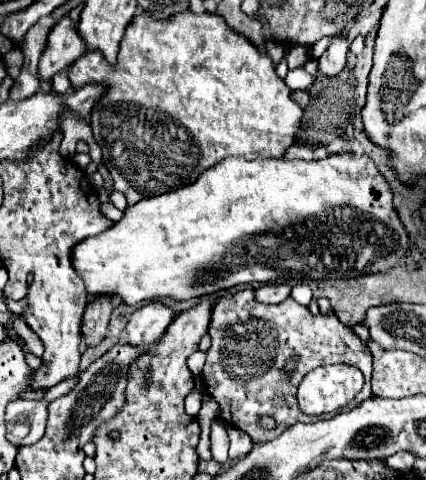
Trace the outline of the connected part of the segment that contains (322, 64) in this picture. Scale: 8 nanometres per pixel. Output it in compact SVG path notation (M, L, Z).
M335 37L333 43L327 47L327 51L319 57L319 71L327 77L339 75L345 67L347 51L349 51L347 41L343 37Z

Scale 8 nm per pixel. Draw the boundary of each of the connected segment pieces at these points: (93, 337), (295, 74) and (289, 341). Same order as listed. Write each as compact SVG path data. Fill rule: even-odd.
M103 295L103 299L91 299L91 303L87 303L83 323L81 323L85 347L97 345L107 335L107 325L113 307L115 307L115 299L111 299L111 295Z
M303 67L289 71L289 75L285 77L285 85L289 89L309 89L311 83L313 83L313 77Z
M245 289L233 295L225 295L217 301L211 315L209 335L213 343L207 351L207 361L201 373L205 389L221 405L221 419L227 425L245 431L253 443L275 439L295 423L318 420L318 417L303 415L295 399L301 379L315 367L329 363L347 363L365 375L365 385L351 402L351 409L372 396L369 385L371 353L367 353L363 341L351 331L351 327L335 319L335 313L329 313L327 317L313 317L307 307L295 303L293 299L287 299L279 305L265 305L255 299L253 289ZM259 325L267 325L271 331L261 333ZM293 355L299 355L297 369L291 377L285 377L281 369ZM263 415L273 417L277 427L261 427L259 421Z

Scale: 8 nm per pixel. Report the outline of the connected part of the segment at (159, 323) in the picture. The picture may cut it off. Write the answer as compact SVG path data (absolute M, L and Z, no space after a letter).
M151 301L143 305L131 315L127 323L129 343L149 347L153 341L157 341L167 331L173 317L175 317L175 311L171 311L171 307L159 301Z

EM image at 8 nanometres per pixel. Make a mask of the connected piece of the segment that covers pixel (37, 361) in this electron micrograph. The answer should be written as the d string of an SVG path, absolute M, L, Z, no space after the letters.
M13 334L12 337L21 345L26 357L27 364L31 367L31 369L36 370L41 366L41 358L36 357L32 353L29 352L24 340L17 334Z

